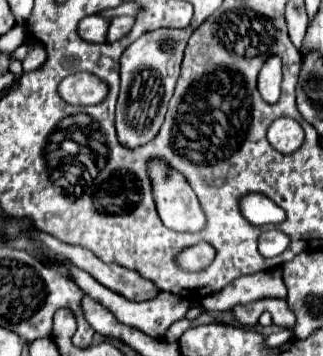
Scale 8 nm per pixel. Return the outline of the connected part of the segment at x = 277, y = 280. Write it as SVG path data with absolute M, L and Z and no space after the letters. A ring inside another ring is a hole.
M281 267L235 279L231 285L221 289L219 293L209 295L203 301L203 309L205 311L229 311L233 305L251 303L251 301L265 299L265 297L277 297L277 299L287 297L287 289L281 277Z

